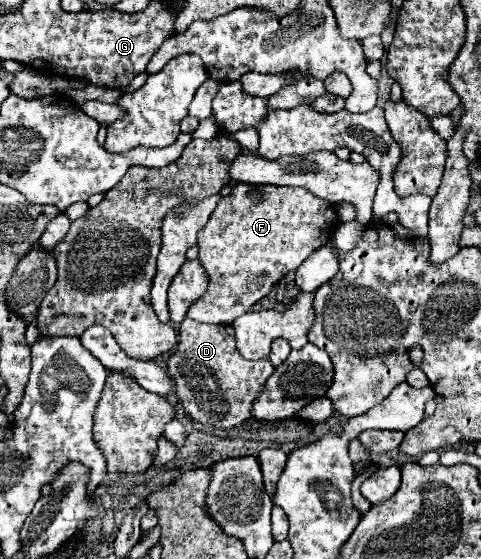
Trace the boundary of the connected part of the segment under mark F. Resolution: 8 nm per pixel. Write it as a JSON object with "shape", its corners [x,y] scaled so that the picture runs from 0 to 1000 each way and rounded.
{"shape":[[[486,331],[474,352],[462,352],[428,399],[412,417],[416,467],[432,492],[432,517],[391,553],[391,567],[416,578],[482,578],[507,564],[532,538],[553,531],[586,496],[611,488],[628,467],[678,438],[703,403],[699,370],[640,338],[628,335],[574,335],[574,331]]]}

